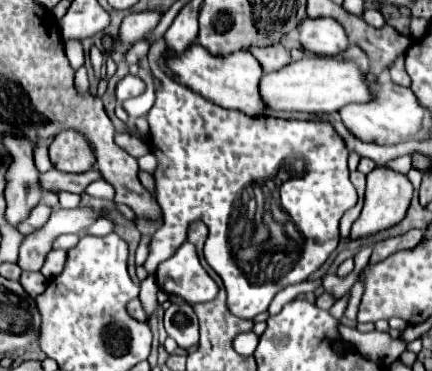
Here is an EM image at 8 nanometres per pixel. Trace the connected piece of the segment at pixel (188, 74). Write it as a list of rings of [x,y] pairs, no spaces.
[[[193,43],[187,47],[187,51],[183,51],[183,55],[175,55],[175,51],[167,47],[163,59],[159,61],[159,67],[165,75],[169,75],[169,79],[183,83],[219,107],[237,109],[251,117],[265,109],[265,103],[259,95],[259,79],[263,77],[263,67],[249,51],[235,51],[231,55],[219,57],[211,55],[205,47],[199,47],[199,43]]]

